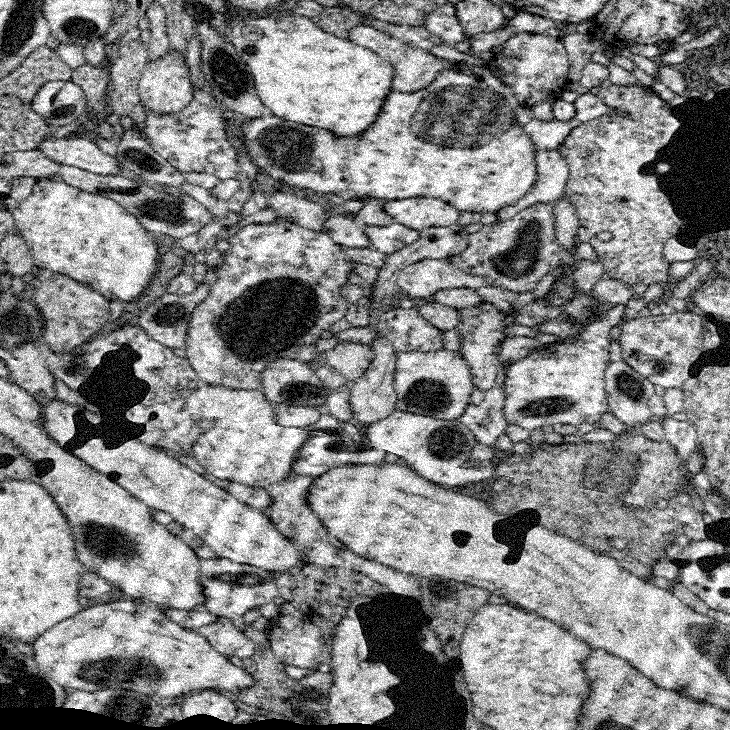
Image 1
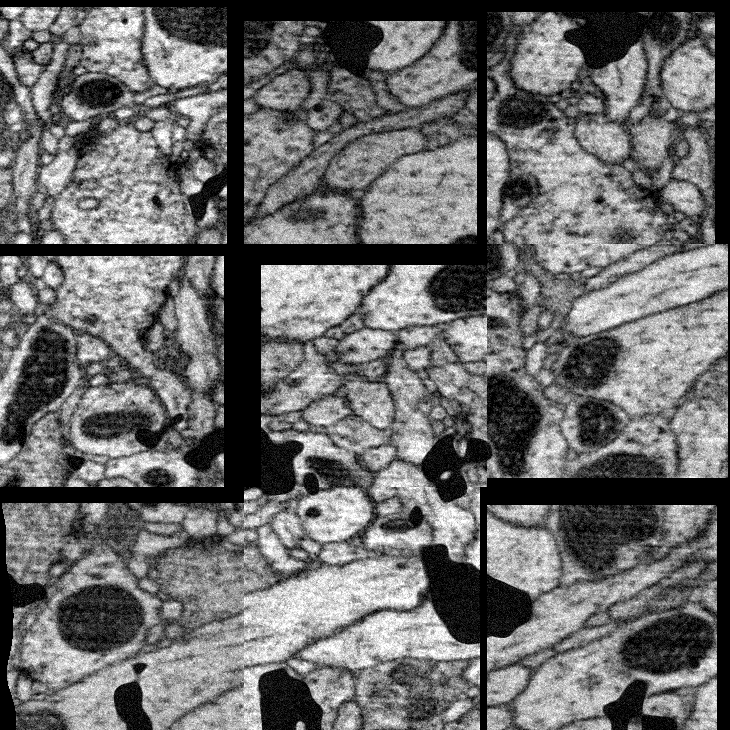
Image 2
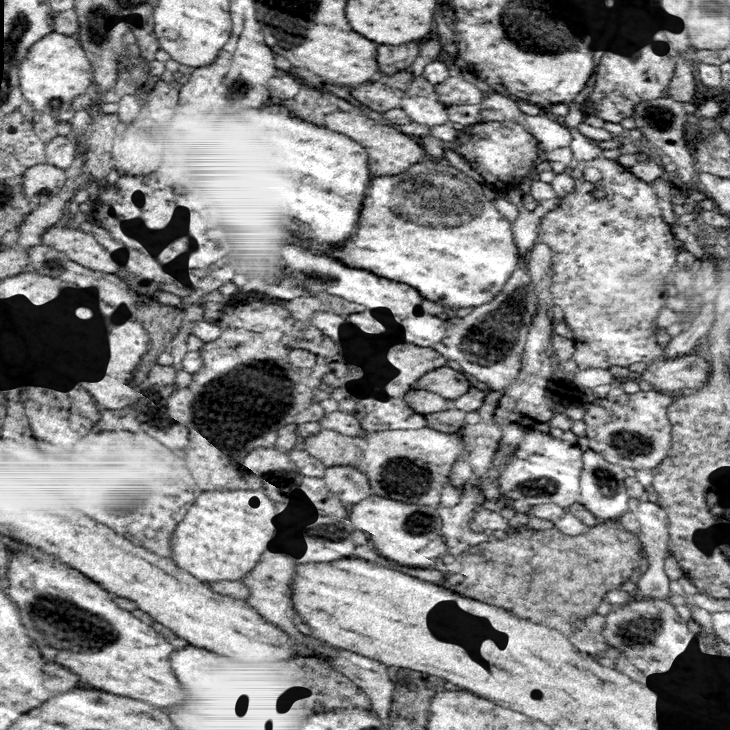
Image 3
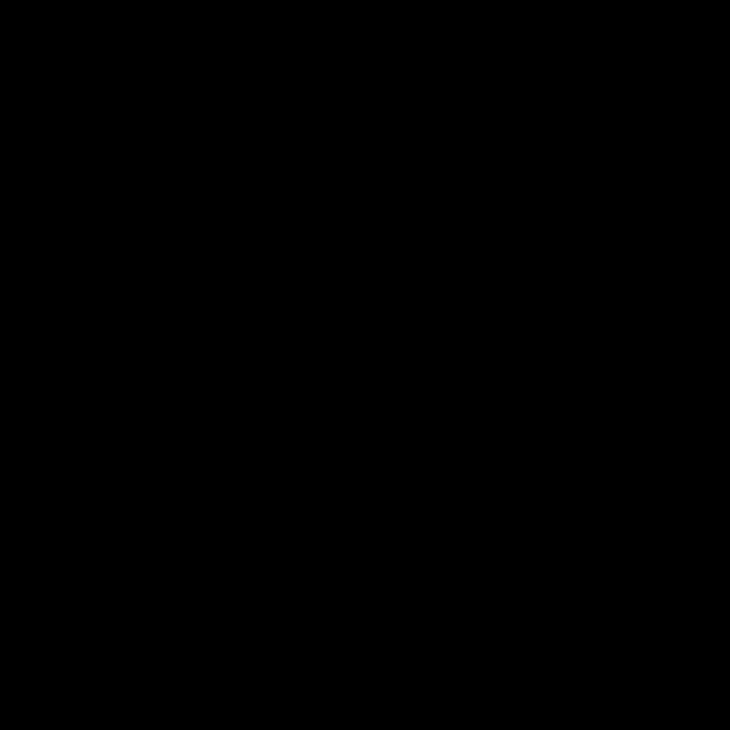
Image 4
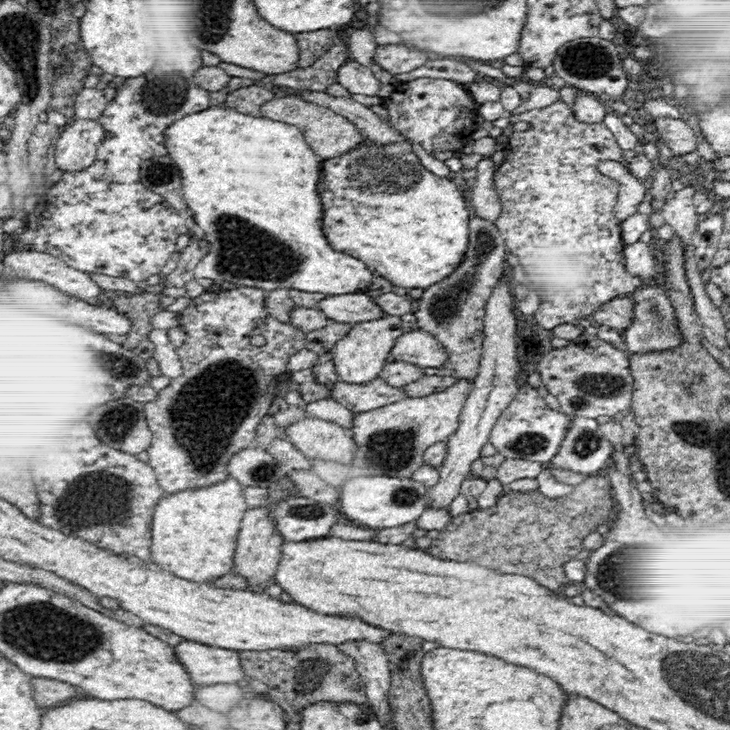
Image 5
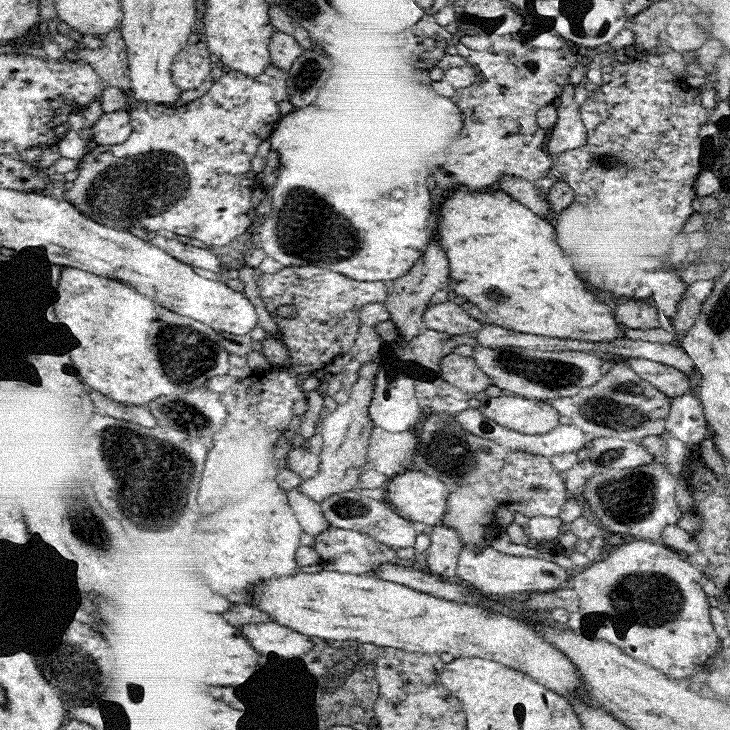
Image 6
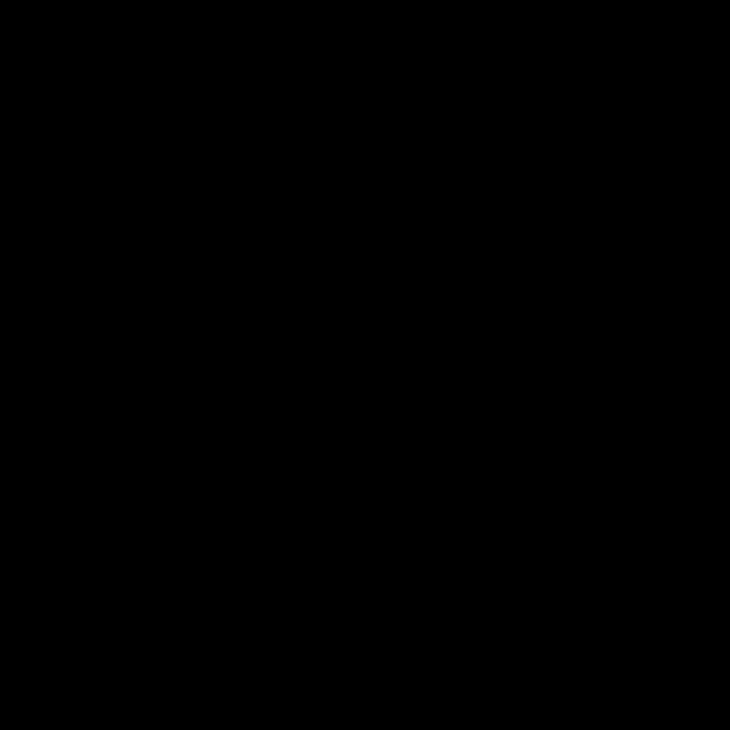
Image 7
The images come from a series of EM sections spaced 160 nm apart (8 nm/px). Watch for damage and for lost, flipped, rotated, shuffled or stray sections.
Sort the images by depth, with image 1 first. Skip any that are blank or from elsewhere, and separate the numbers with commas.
1, 3, 5, 2, 6

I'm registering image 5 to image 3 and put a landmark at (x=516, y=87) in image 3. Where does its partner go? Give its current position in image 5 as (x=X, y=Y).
(x=444, y=46)

